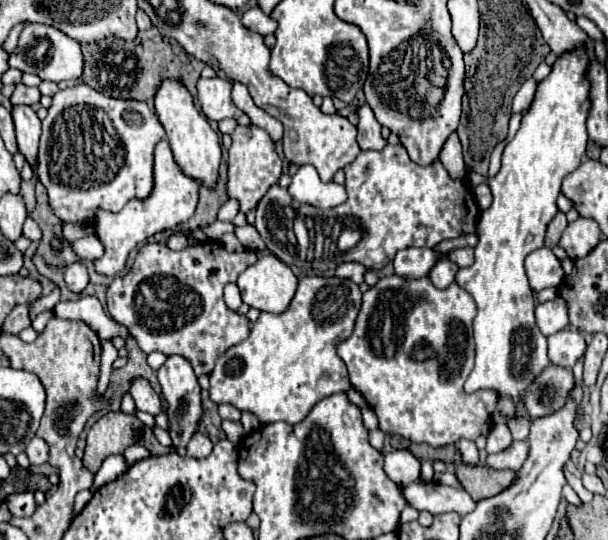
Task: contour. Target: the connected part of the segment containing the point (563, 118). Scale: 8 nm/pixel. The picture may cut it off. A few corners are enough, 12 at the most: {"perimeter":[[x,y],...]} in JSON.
{"perimeter":[[588,49],[558,55],[500,171],[476,261],[466,393],[522,401],[550,365],[524,259],[584,159]]}

